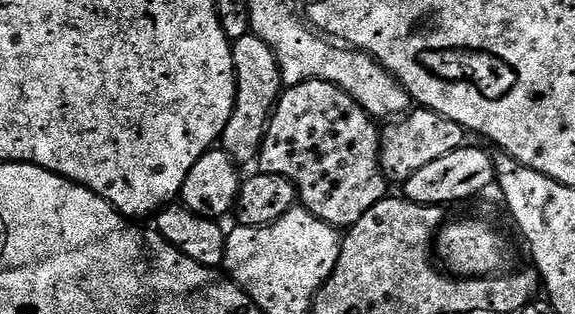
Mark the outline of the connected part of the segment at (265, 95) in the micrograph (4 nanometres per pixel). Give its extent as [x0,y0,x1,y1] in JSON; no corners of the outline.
[219,33,283,165]

